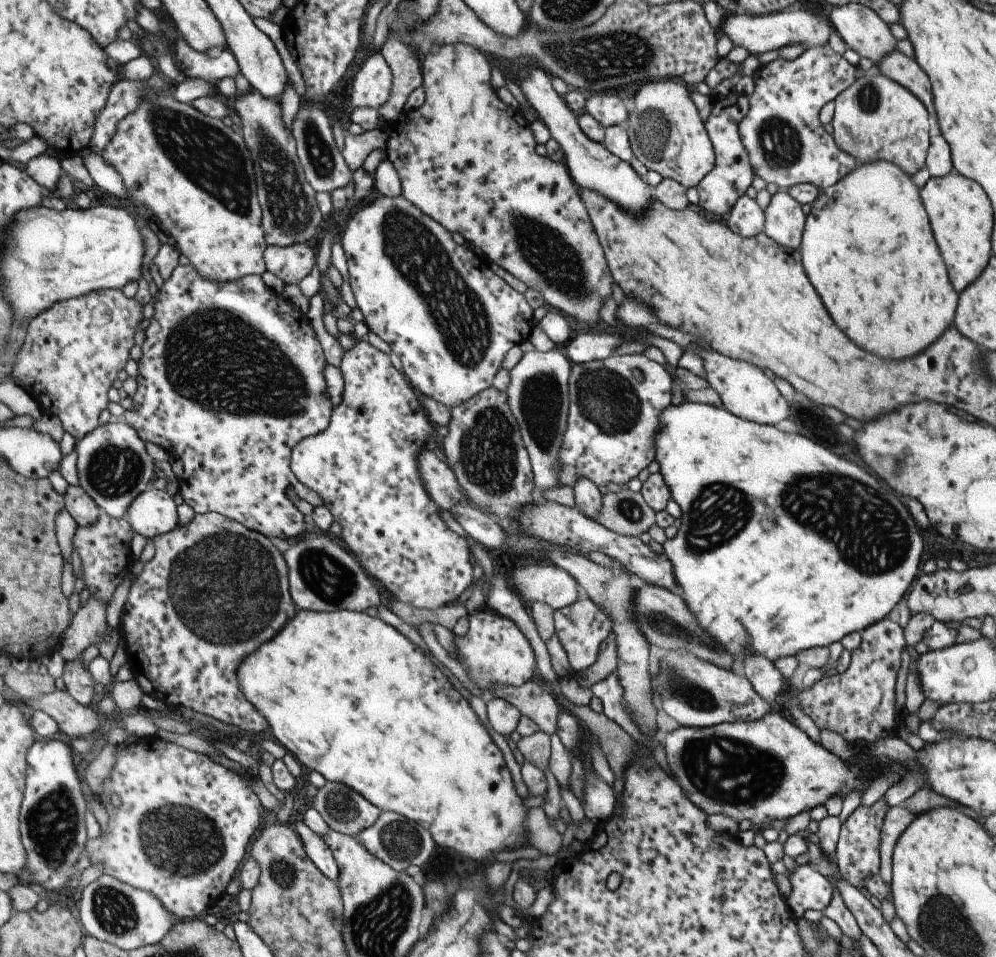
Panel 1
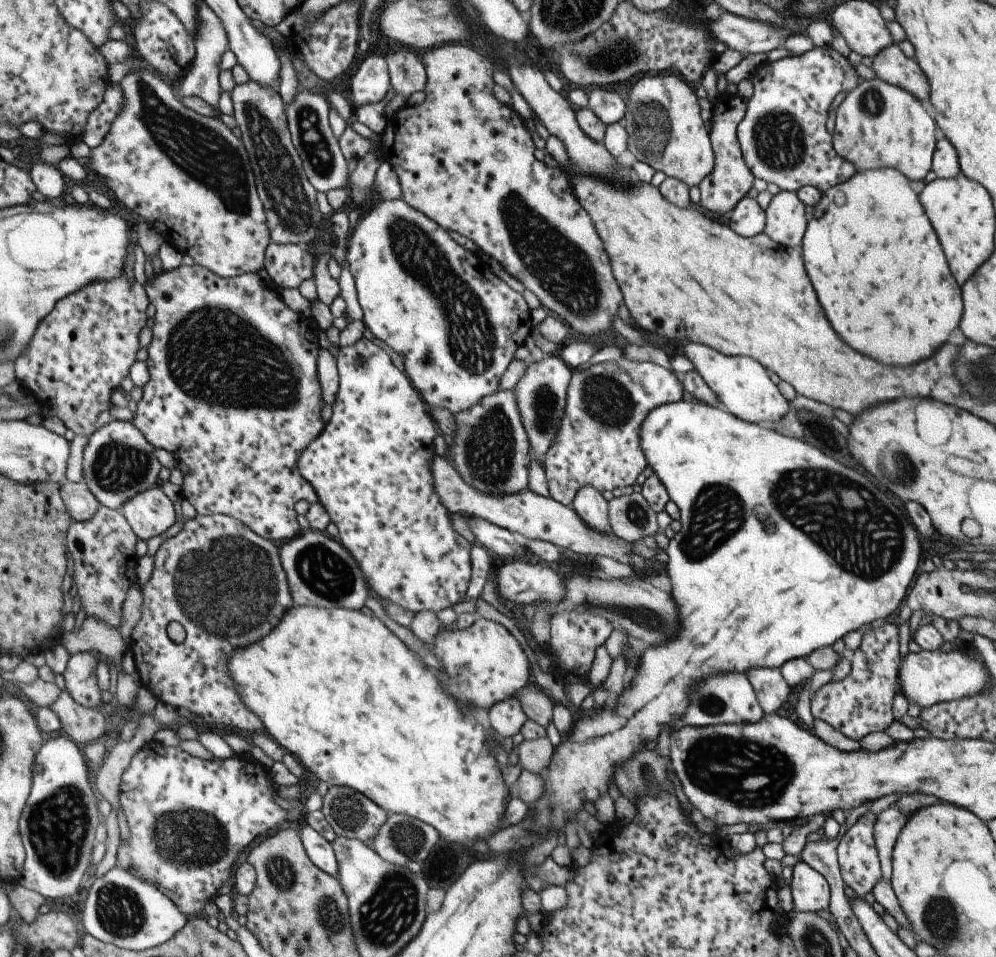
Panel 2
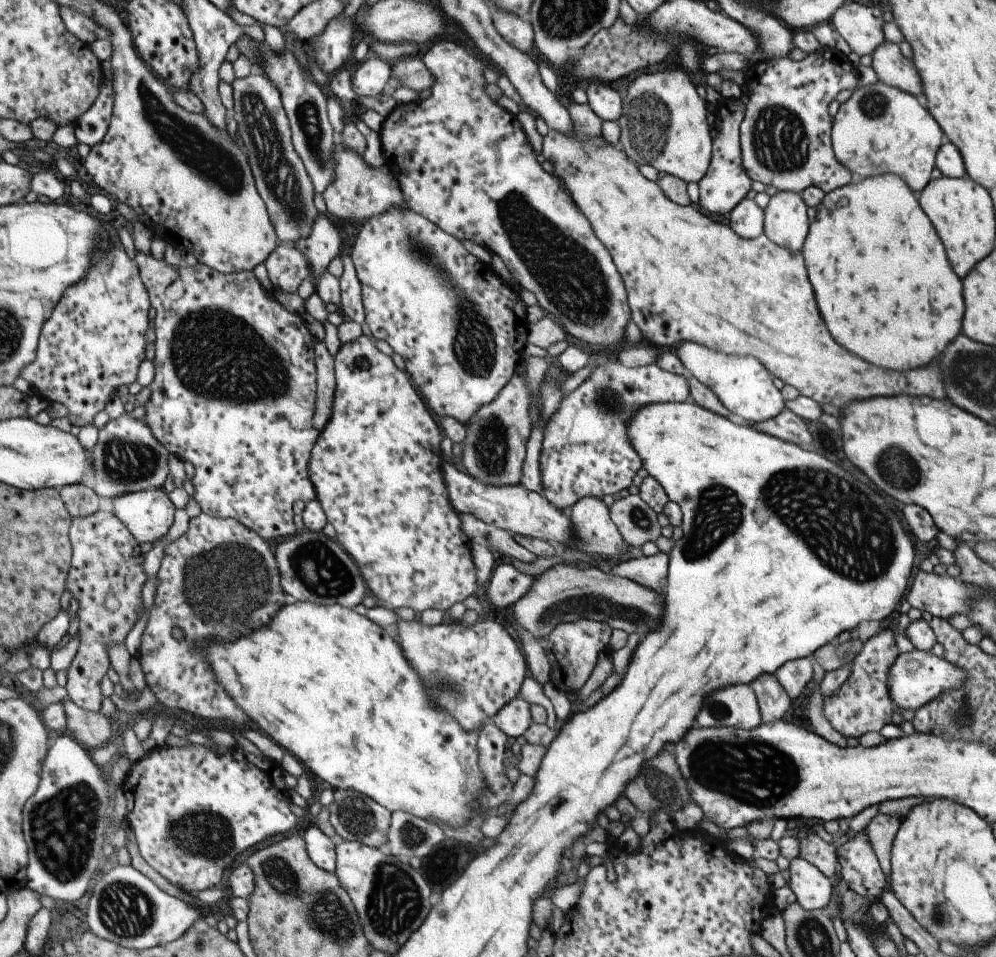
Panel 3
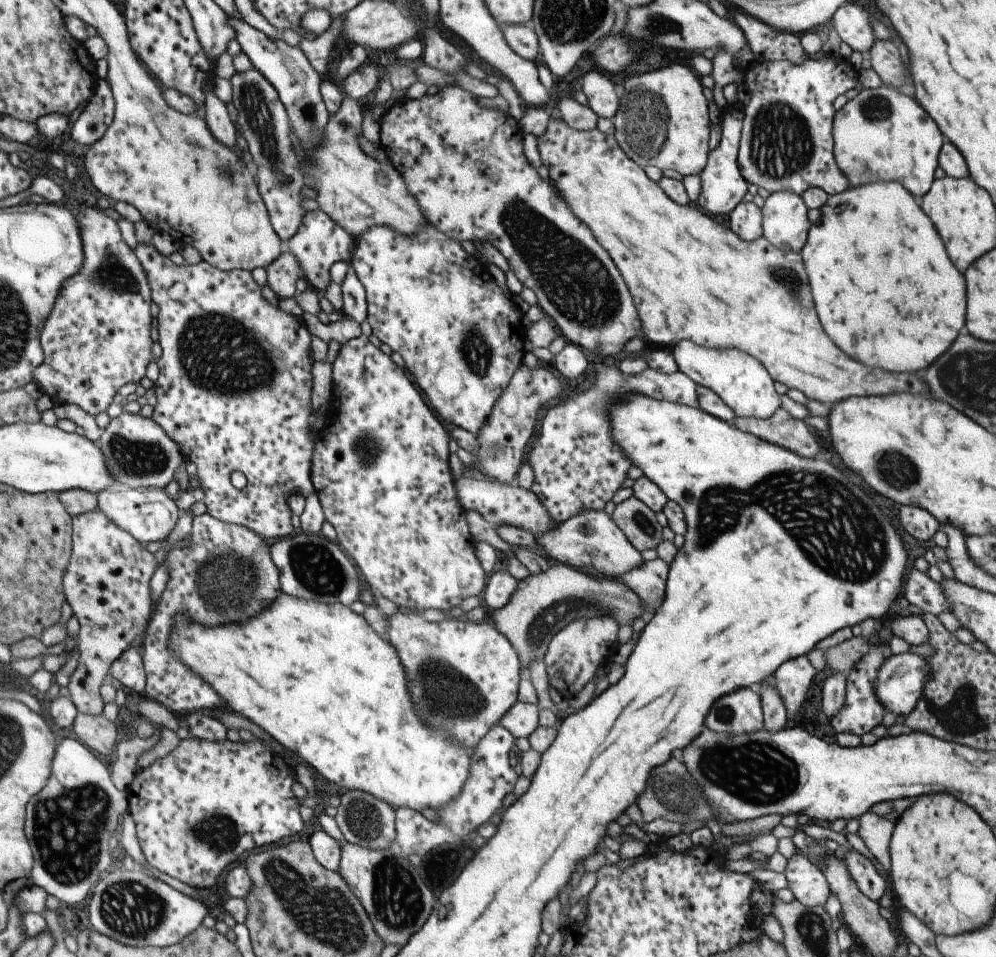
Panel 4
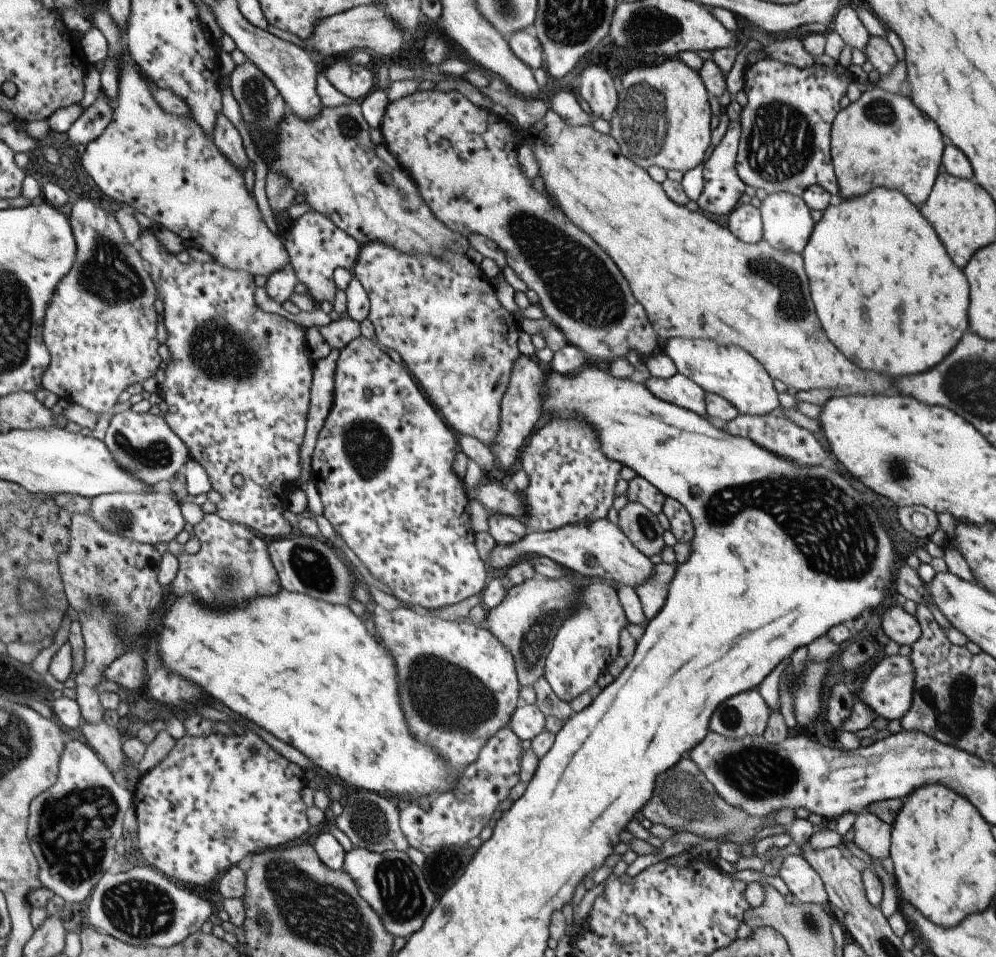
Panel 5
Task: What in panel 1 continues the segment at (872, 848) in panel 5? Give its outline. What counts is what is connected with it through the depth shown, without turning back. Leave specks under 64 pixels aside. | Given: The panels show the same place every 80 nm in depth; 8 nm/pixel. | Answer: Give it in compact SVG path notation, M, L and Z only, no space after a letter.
M900 805L891 806L885 814L885 820L881 824L881 832L879 832L879 857L880 864L878 867L878 876L890 885L891 882L891 866L892 851L897 838L903 833L903 830L915 820L915 814L911 814Z

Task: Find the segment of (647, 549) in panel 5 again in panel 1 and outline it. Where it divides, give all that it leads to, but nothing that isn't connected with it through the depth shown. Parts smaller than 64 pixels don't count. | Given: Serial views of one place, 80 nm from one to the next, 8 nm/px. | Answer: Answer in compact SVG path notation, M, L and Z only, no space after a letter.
M623 486L618 492L601 495L601 506L593 522L610 532L622 536L637 536L654 524L654 511L647 506L640 493L633 493Z

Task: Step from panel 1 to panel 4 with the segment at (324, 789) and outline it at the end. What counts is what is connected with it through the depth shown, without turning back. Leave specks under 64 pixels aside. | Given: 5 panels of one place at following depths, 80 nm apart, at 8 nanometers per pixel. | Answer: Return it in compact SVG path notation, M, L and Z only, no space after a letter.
M351 789L339 796L339 806L333 818L347 843L380 851L392 850L396 837L395 809L367 792Z

